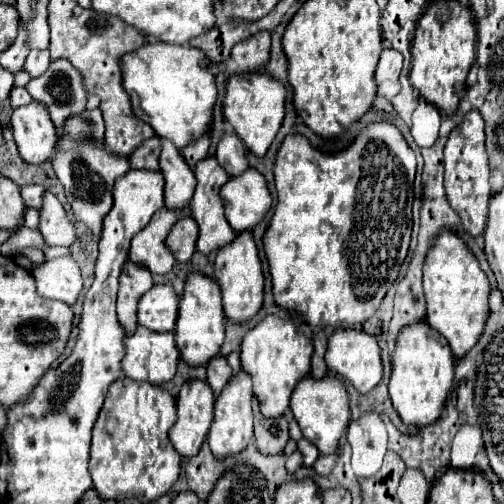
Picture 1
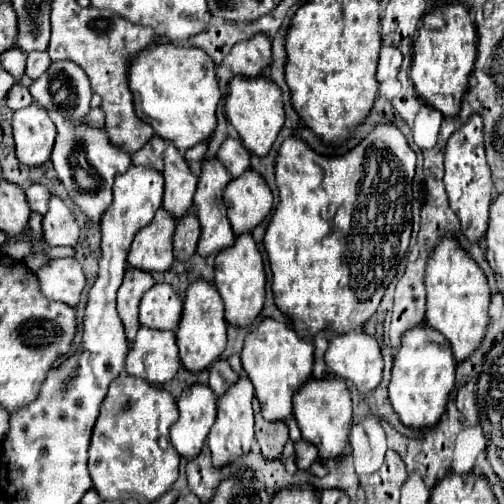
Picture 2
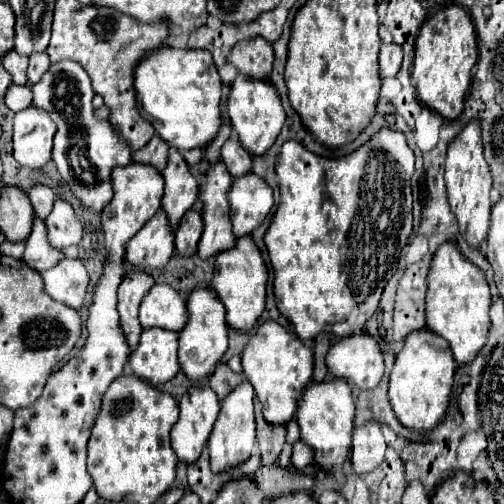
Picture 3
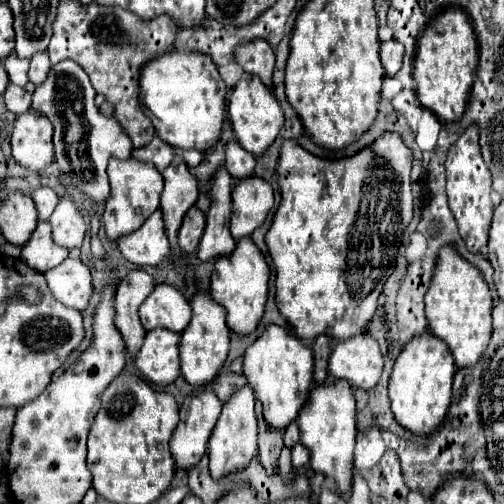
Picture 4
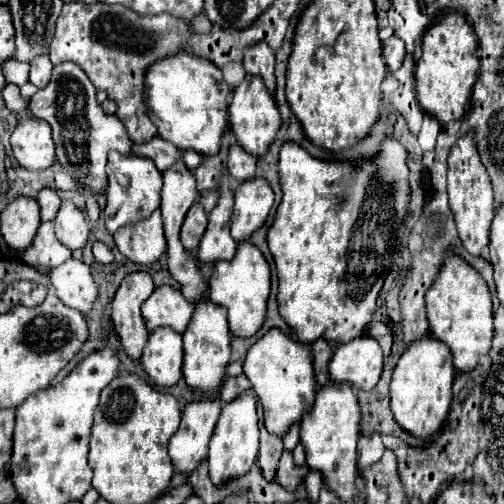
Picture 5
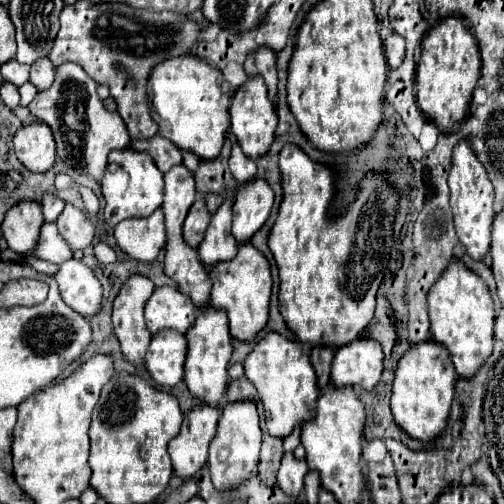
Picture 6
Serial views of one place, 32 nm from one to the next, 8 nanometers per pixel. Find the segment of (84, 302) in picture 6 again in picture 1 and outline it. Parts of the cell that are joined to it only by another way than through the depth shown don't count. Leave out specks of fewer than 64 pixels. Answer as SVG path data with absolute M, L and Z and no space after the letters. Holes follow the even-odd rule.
M70 256L46 260L32 270L32 276L36 280L36 292L48 300L74 304L82 290L80 268Z

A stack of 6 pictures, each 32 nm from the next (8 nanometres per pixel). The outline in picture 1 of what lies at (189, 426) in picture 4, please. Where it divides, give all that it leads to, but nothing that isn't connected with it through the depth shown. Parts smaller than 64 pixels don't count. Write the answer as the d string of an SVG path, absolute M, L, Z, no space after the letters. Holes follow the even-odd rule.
M188 380L182 384L176 398L178 420L170 428L170 442L180 456L196 456L212 424L214 394L208 382Z

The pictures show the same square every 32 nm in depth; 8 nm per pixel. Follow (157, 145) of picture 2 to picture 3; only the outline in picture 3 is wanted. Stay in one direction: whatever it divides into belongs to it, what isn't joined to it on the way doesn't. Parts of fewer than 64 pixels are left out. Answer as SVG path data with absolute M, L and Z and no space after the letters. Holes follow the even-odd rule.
M152 136L152 140L144 148L132 152L134 162L150 164L160 172L166 166L166 158L168 158L168 144L164 144L164 140L160 140L160 136Z

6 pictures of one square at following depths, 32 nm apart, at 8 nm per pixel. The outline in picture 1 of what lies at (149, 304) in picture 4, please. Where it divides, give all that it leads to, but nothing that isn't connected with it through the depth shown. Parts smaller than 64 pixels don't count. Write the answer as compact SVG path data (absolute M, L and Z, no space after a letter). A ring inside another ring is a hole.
M156 284L138 302L138 324L154 332L174 330L176 308L178 296L172 286Z

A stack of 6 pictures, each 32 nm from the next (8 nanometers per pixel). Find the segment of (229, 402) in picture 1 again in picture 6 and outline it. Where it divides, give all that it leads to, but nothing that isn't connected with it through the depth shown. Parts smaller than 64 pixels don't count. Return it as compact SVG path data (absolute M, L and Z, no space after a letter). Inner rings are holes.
M240 400L240 402L226 404L222 408L216 436L210 442L210 458L208 458L210 476L212 476L212 484L216 486L216 490L230 490L252 474L252 470L258 464L260 440L262 440L262 432L258 426L258 414L256 414L254 400Z

